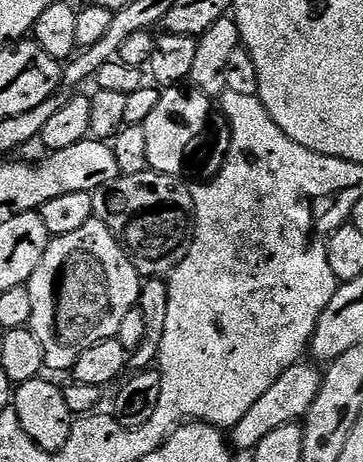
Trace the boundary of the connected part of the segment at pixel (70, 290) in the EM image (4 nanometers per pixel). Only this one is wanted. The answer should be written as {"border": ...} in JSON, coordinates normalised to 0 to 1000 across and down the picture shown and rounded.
{"border":[[[253,472],[223,489],[223,498],[201,498],[201,506],[157,511],[132,528],[102,584],[91,584],[72,617],[80,645],[91,652],[83,712],[113,738],[113,758],[124,758],[124,790],[152,805],[204,799],[212,775],[245,758],[245,749],[267,749],[267,740],[320,734],[333,714],[333,697],[344,680],[366,671],[383,654],[388,600],[372,582],[372,567],[350,550],[350,539],[328,526],[328,517],[275,476]]]}

